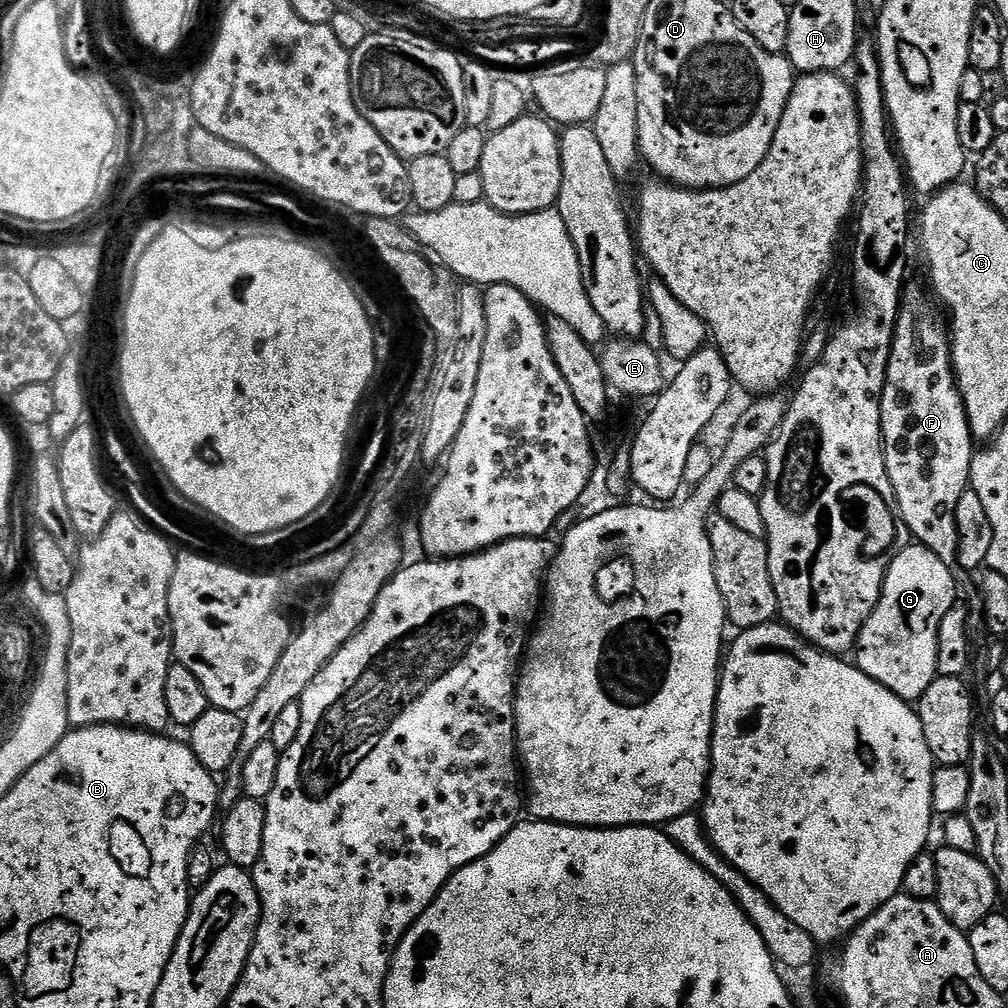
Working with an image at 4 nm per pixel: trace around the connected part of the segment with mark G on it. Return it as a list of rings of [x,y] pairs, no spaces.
[[[912,542],[901,547],[888,565],[878,606],[874,606],[870,618],[860,631],[854,652],[856,667],[861,668],[866,675],[874,678],[882,686],[889,688],[898,698],[919,702],[922,694],[926,694],[926,686],[930,686],[930,682],[934,682],[938,675],[936,670],[938,626],[942,626],[942,618],[946,618],[946,610],[953,608],[956,603],[958,603],[958,587],[955,584],[953,569],[944,565],[942,559],[920,543]]]

